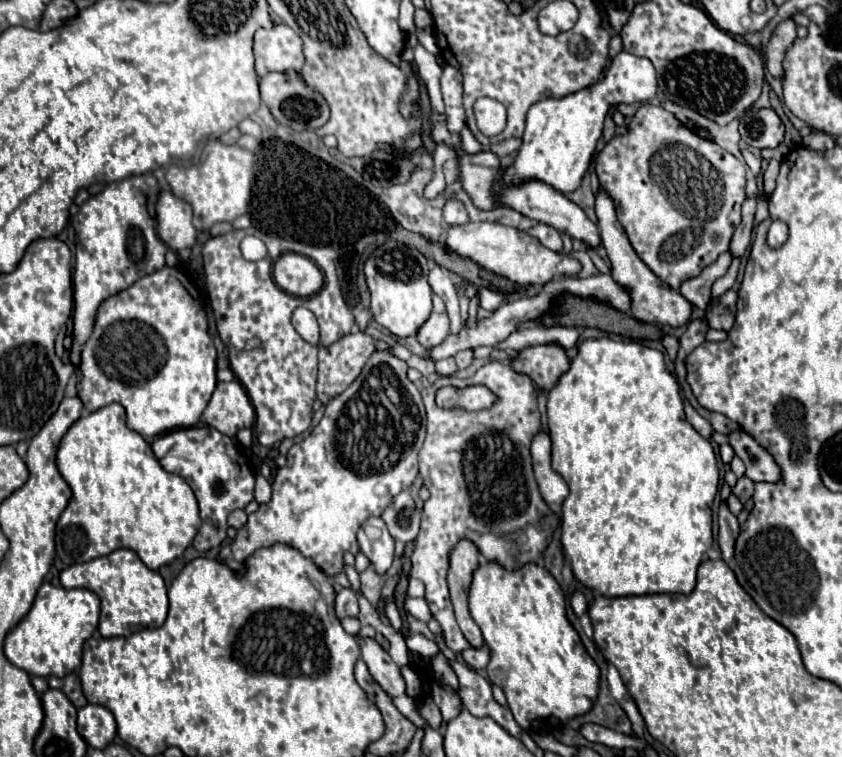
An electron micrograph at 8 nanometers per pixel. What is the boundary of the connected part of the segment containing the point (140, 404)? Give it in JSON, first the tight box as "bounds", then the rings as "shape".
{"bounds":[77,266,217,438],"shape":[[[165,266],[163,270],[155,272],[155,274],[149,274],[149,276],[143,276],[139,278],[131,288],[119,292],[117,296],[111,296],[109,300],[105,300],[101,306],[99,306],[99,314],[97,314],[97,320],[95,320],[95,328],[93,328],[93,334],[91,338],[87,340],[85,348],[83,348],[83,362],[81,366],[77,368],[77,396],[83,400],[83,406],[87,412],[95,412],[111,402],[119,402],[123,408],[125,408],[125,414],[127,414],[127,426],[135,432],[139,432],[141,436],[145,438],[153,438],[153,436],[159,436],[167,430],[173,430],[173,428],[189,428],[189,426],[195,426],[215,390],[215,384],[217,384],[217,378],[215,378],[215,358],[217,358],[217,352],[215,352],[215,346],[213,346],[213,340],[209,336],[209,328],[207,328],[207,314],[201,306],[201,300],[199,300],[199,294],[195,290],[195,286],[177,270],[177,268],[169,268]]]}

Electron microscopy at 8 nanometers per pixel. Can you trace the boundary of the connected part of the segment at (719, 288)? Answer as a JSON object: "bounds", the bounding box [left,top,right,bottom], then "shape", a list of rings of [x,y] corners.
{"bounds":[711,258,741,302],"shape":[[[734,258],[727,270],[727,274],[723,278],[719,278],[715,284],[713,284],[713,290],[711,290],[711,300],[715,302],[721,294],[725,294],[727,290],[731,290],[731,286],[735,284],[735,278],[737,278],[737,268],[740,267],[741,258]]]}

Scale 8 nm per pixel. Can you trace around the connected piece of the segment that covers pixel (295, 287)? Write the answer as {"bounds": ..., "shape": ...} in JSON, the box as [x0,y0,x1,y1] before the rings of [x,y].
{"bounds":[273,254,323,296],"shape":[[[283,254],[273,266],[275,282],[293,296],[313,296],[323,288],[323,272],[317,264],[301,254]]]}

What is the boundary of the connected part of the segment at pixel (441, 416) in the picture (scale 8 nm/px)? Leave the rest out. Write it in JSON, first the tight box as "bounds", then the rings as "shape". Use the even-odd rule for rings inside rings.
{"bounds":[411,362,559,652],"shape":[[[487,362],[473,378],[461,380],[443,376],[433,386],[425,388],[421,396],[427,408],[427,438],[419,450],[419,474],[431,496],[425,502],[421,530],[411,554],[411,576],[425,582],[425,600],[433,618],[443,628],[445,644],[453,652],[463,652],[469,648],[469,642],[457,626],[447,588],[451,548],[463,538],[475,540],[473,534],[479,534],[479,540],[483,536],[519,534],[513,546],[513,556],[509,552],[505,554],[505,548],[503,552],[487,552],[491,554],[487,560],[499,562],[507,570],[515,570],[533,560],[533,550],[539,550],[541,560],[541,554],[559,524],[559,516],[553,514],[543,498],[539,500],[539,488],[533,476],[529,448],[535,434],[541,432],[541,420],[537,392],[529,376],[515,372],[509,364]],[[471,384],[481,384],[495,394],[495,404],[489,410],[467,412],[461,408],[439,408],[435,404],[435,392],[439,388],[467,388]]]}

